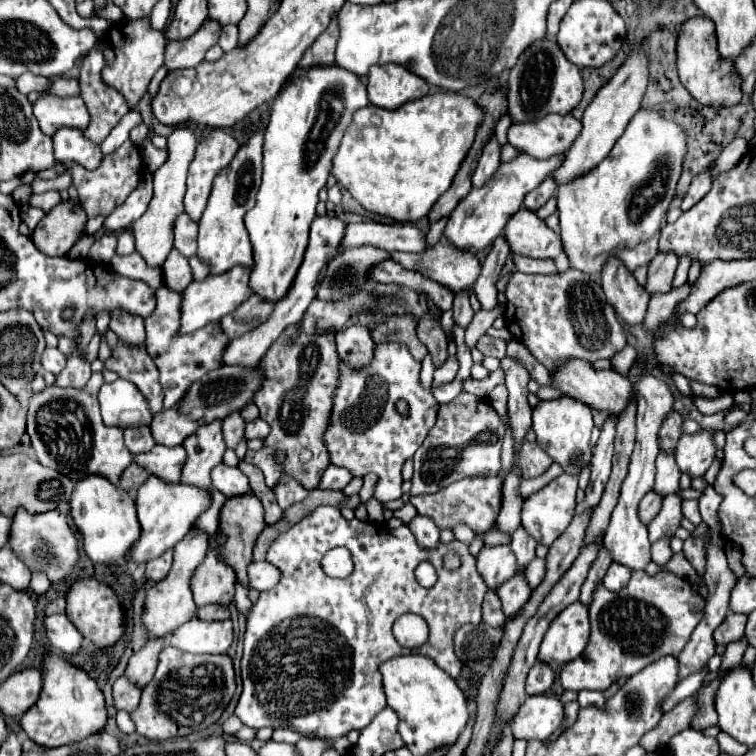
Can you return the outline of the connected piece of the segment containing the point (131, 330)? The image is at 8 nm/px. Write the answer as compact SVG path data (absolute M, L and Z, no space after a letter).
M115 311L111 315L111 325L109 329L125 343L125 345L133 345L139 347L145 343L145 329L143 329L143 319L127 315L127 313L119 313Z

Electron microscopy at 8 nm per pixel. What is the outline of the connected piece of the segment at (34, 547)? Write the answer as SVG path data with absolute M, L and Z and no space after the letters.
M17 509L9 533L9 547L27 563L31 571L43 571L51 581L65 579L79 559L79 541L67 523L65 513L57 509L35 515L27 513L25 509Z

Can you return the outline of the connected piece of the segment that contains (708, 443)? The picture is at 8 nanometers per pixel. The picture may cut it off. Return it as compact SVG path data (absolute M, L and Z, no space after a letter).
M701 429L693 435L683 435L677 445L675 461L681 473L687 473L691 479L699 479L711 467L715 459L713 431Z

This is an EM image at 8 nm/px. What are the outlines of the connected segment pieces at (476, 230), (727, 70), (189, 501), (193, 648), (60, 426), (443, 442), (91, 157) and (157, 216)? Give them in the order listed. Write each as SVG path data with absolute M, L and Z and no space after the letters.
M519 153L517 159L509 161L509 163L501 163L499 169L495 171L495 177L489 179L489 183L481 189L473 189L457 207L455 211L449 215L449 221L445 225L443 231L443 239L453 245L459 251L483 251L485 247L491 247L493 241L503 233L503 227L507 223L507 219L523 205L523 197L535 189L539 185L539 181L543 181L553 169L559 167L561 163L561 155L559 157L551 157L545 161L527 157L525 153Z
M695 17L695 21L687 21L683 29L679 29L677 41L677 73L683 81L683 87L703 105L709 107L729 107L737 105L743 97L741 93L741 79L735 73L729 61L721 61L717 55L717 39L715 39L715 25L707 17Z
M149 475L147 481L137 489L137 517L141 523L141 537L129 553L131 563L141 563L163 555L167 549L173 549L197 521L197 517L211 507L211 491L197 485L167 483L161 477Z
M199 617L187 621L169 637L169 645L187 653L227 653L231 643L231 621L203 621Z
M93 373L87 387L81 391L51 385L43 393L33 395L27 411L27 433L41 465L71 477L73 483L89 475L101 475L119 487L121 475L131 463L131 453L123 445L123 431L107 427L101 421L97 403L101 385L103 375Z
M461 391L451 403L439 405L437 423L427 435L427 441L417 449L415 475L411 497L431 493L431 489L443 489L463 477L497 477L501 475L501 445L505 437L505 423L493 409L489 399L481 399L473 393Z
M61 127L53 135L53 147L55 147L55 161L67 167L79 163L85 169L95 169L103 159L99 145L87 141L81 129Z
M183 125L173 129L173 133L167 137L167 161L153 173L153 199L151 205L147 209L147 213L143 213L143 217L139 217L139 221L133 223L133 235L135 235L135 245L137 245L137 253L145 259L145 263L149 267L163 267L167 255L173 249L173 227L175 227L175 217L179 217L179 213L183 213L183 193L185 193L185 177L187 177L187 169L191 163L191 157L195 157L195 145L197 145L197 135L195 129L191 125Z

